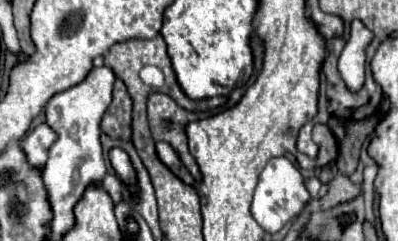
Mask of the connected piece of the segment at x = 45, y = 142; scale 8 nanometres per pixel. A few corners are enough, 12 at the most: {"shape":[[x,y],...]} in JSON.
{"shape":[[39,123],[21,147],[33,167],[45,167],[57,133]]}

